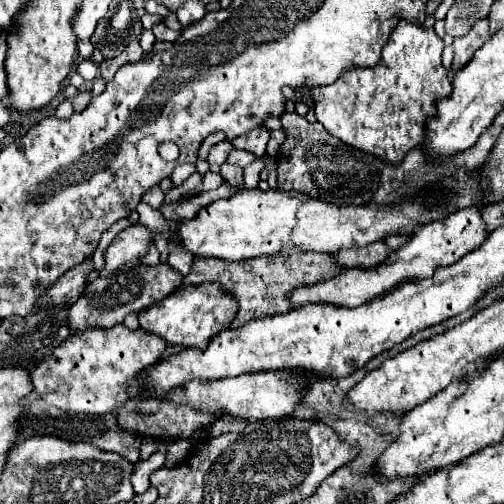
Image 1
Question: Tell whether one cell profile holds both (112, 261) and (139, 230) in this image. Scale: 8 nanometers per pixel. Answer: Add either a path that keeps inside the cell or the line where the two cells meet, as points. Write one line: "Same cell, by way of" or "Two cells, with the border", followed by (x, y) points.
Same cell, by way of (128, 236)

